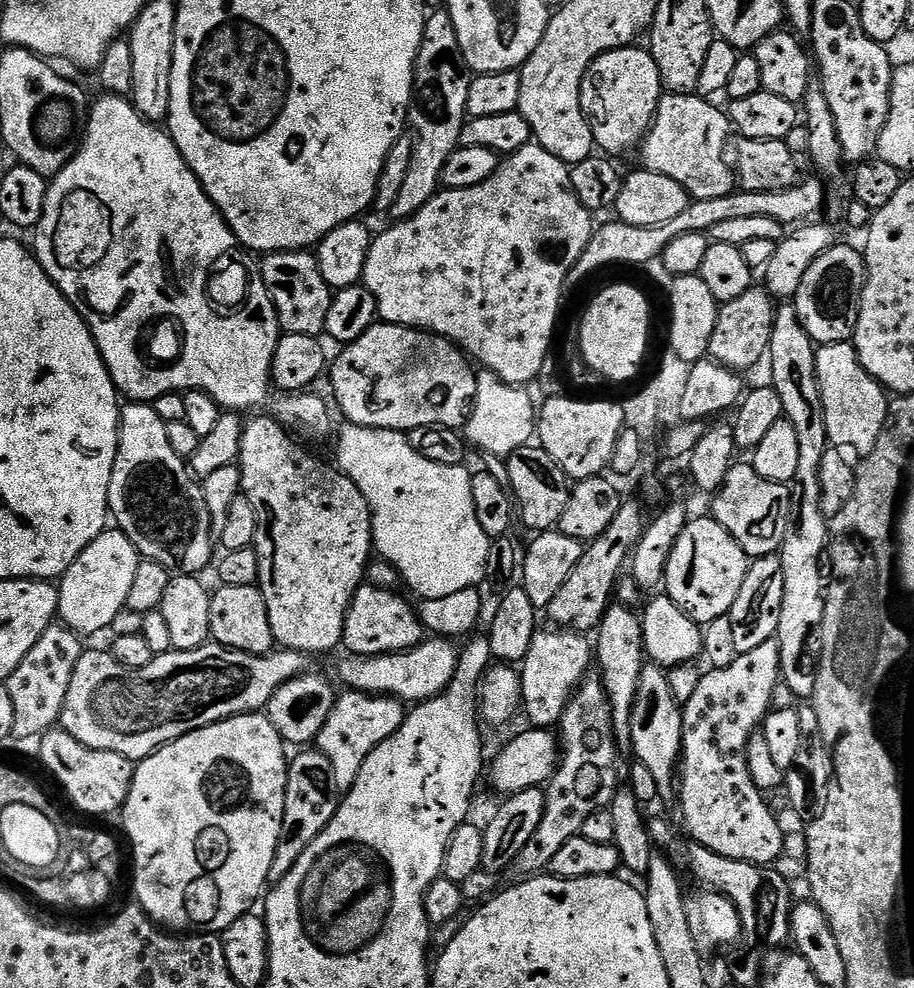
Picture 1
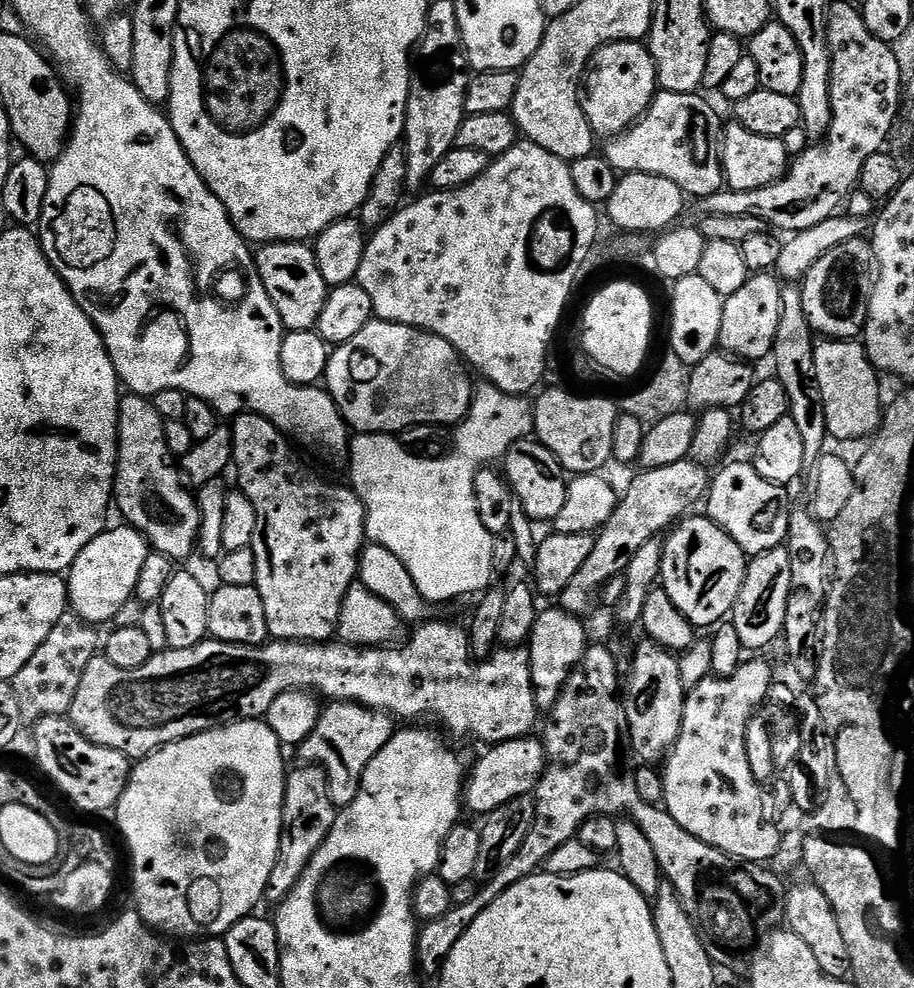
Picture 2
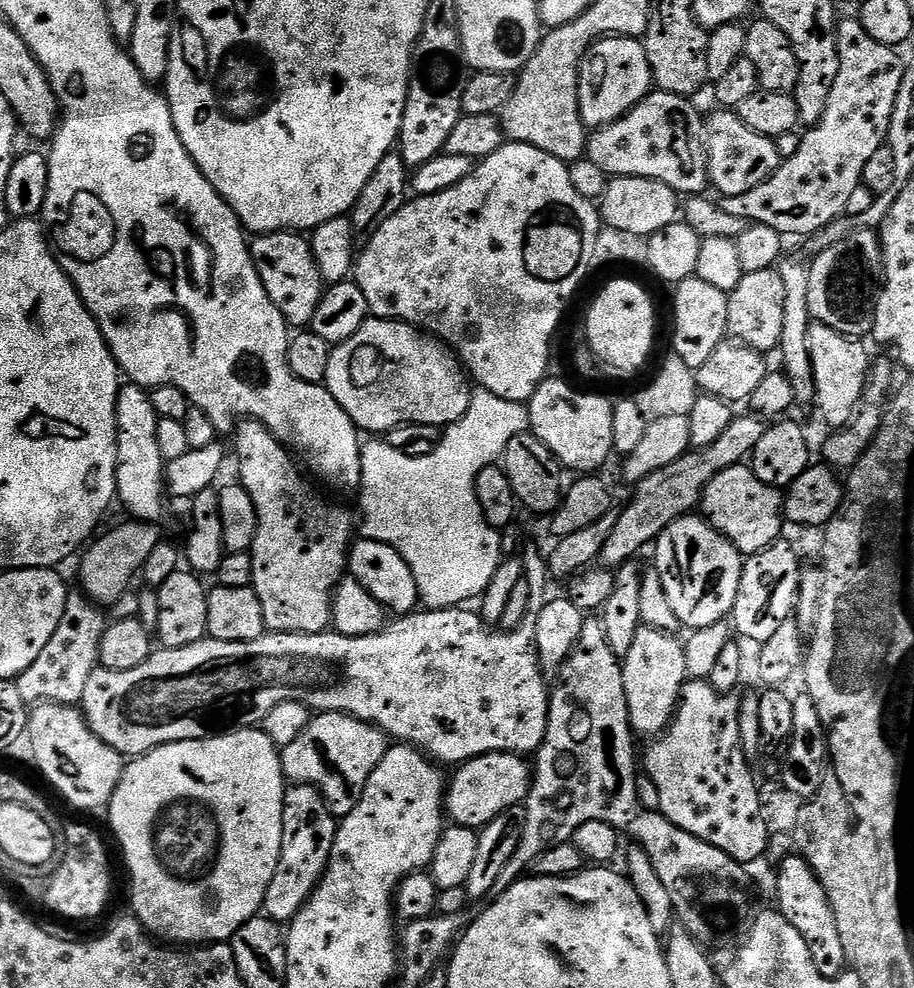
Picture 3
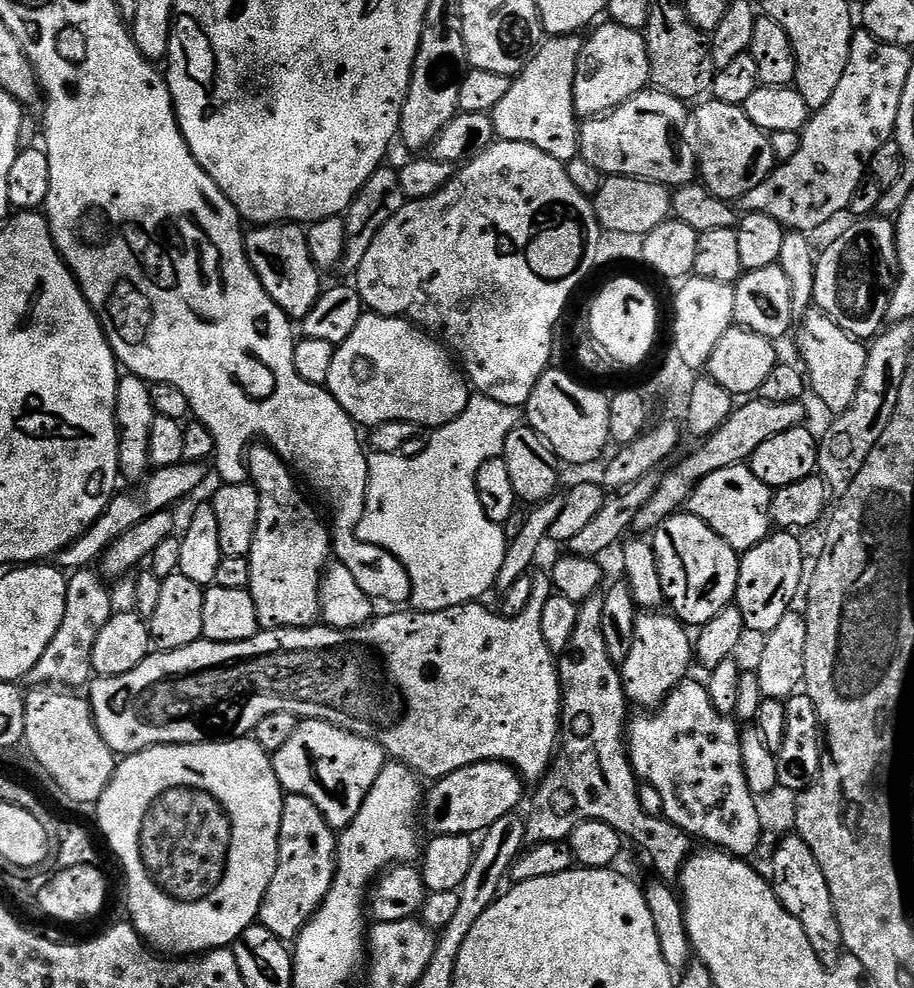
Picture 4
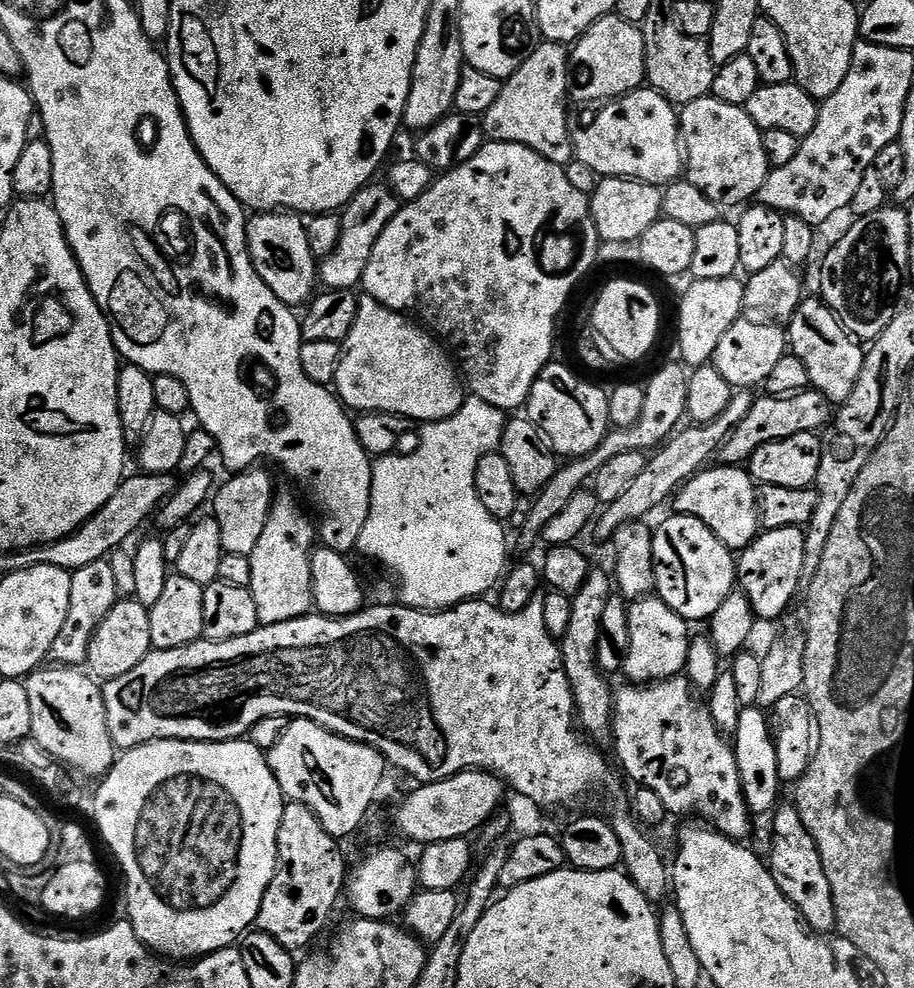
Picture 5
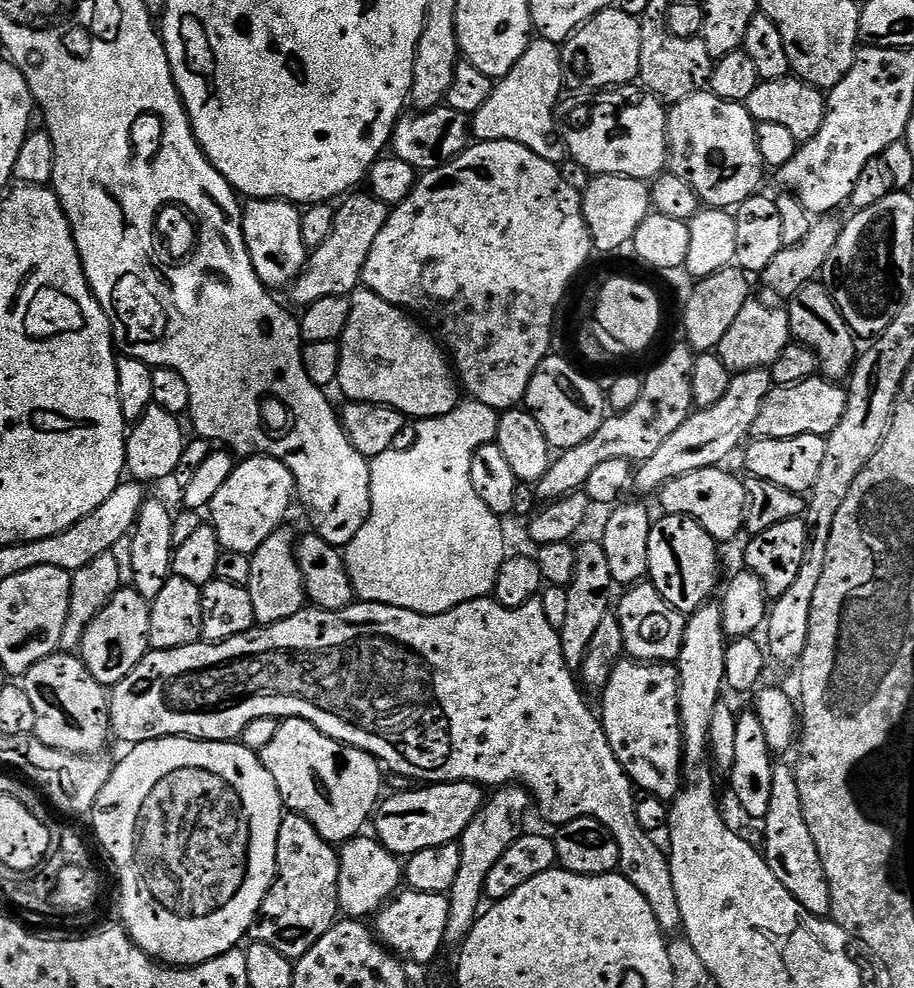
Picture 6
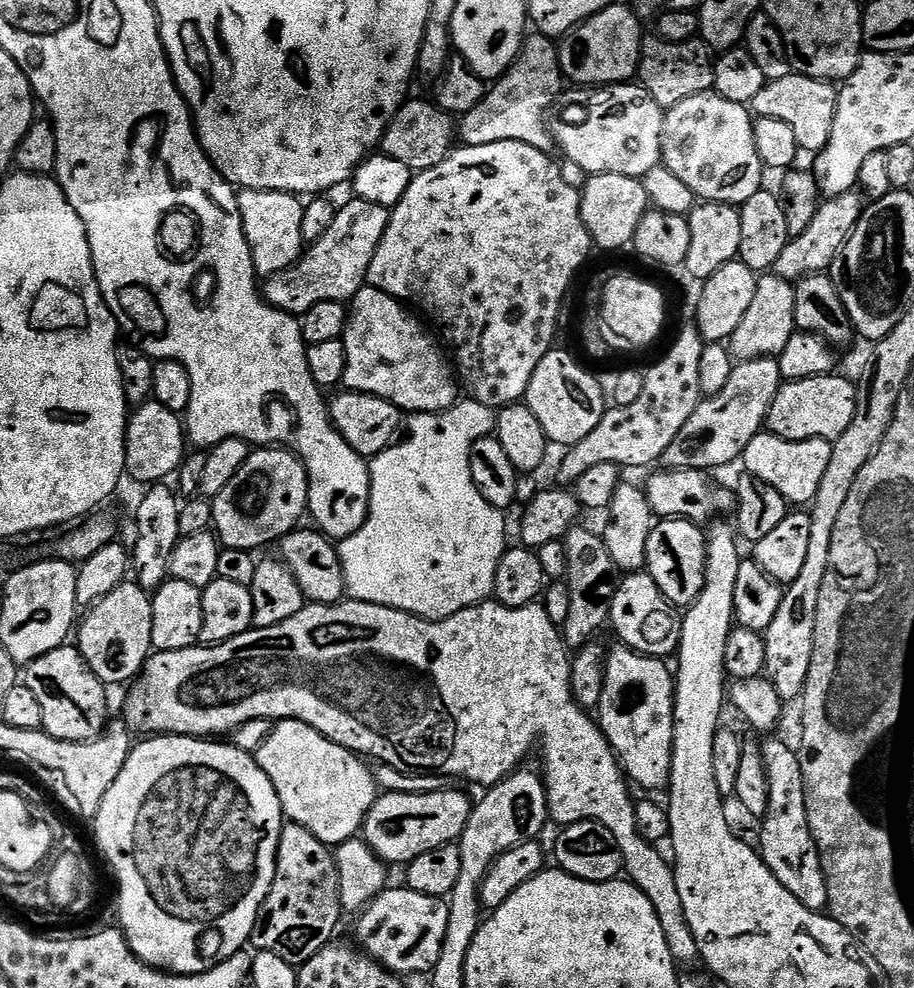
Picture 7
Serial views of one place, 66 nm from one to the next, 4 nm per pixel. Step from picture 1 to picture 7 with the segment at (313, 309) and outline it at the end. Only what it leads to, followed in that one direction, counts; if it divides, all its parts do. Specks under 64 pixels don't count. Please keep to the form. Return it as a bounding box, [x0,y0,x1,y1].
[238,188,306,277]

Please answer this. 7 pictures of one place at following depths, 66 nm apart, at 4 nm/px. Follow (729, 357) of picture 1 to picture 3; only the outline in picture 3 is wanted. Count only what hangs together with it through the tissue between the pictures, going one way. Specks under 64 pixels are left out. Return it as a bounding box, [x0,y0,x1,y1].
[727,268,786,354]

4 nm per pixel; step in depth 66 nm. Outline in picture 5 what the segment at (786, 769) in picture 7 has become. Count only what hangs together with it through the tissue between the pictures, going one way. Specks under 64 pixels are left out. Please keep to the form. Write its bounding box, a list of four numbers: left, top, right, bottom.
[770,806,836,933]

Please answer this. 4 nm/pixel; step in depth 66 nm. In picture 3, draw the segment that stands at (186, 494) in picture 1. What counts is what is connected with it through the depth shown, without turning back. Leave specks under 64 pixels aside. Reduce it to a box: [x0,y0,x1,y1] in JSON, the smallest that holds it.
[116,383,166,522]

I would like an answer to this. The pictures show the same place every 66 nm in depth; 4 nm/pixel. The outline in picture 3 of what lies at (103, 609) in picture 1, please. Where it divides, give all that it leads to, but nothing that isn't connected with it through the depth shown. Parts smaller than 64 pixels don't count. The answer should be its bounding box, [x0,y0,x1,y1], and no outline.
[80,523,162,606]

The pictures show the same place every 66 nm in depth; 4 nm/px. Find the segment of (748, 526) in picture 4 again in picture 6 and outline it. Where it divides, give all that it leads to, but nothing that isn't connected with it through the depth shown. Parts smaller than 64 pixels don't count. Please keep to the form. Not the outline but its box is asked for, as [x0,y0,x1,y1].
[658,466,748,542]

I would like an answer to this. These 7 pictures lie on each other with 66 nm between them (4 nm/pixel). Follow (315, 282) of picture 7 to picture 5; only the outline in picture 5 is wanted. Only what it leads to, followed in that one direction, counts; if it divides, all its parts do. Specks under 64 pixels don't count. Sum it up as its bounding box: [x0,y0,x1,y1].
[318,182,402,289]

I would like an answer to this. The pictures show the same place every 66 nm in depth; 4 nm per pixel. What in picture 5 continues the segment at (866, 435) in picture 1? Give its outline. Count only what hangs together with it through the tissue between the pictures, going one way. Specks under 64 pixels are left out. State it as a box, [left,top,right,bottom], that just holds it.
[786,298,865,406]

